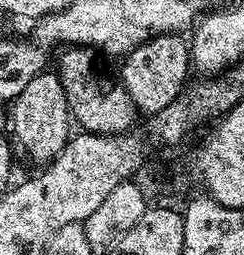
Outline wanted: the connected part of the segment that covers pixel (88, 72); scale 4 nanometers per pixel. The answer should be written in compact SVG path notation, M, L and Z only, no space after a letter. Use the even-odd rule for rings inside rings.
M73 46L66 49L61 58L61 83L64 94L67 96L70 117L80 126L82 131L91 134L112 134L114 136L125 132L135 115L135 108L129 98L129 94L122 85L115 88L103 88L95 76L96 51L91 47Z

